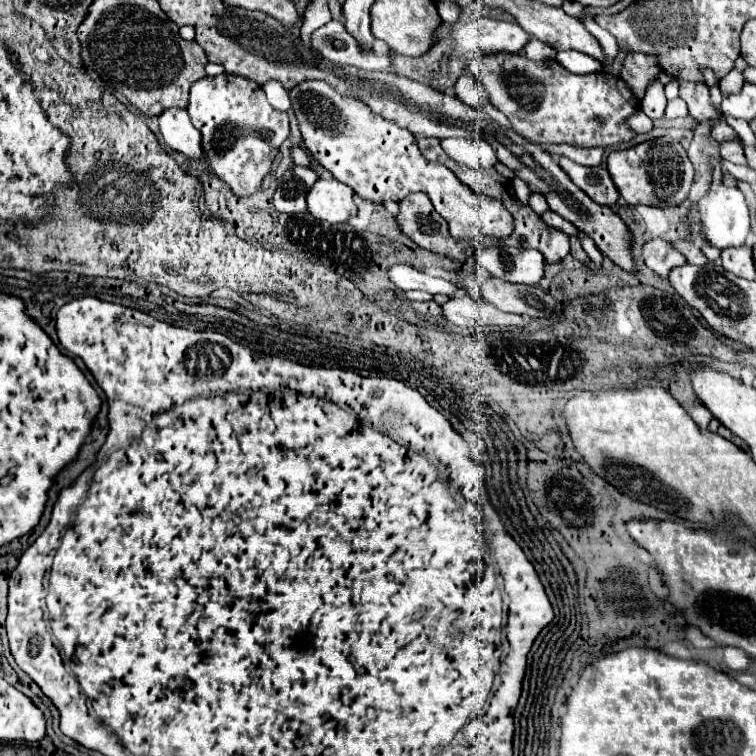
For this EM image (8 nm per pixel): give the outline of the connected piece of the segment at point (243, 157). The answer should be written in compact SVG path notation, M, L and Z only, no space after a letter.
M232 74L206 76L194 82L188 114L202 134L204 162L236 196L252 196L260 188L280 144L290 136L288 114L268 104L260 84Z

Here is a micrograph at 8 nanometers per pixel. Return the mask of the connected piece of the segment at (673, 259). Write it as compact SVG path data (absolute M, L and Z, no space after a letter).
M648 240L642 248L642 258L644 264L660 278L666 278L668 270L672 270L674 266L686 264L686 258L680 252L672 250L672 246L666 240Z

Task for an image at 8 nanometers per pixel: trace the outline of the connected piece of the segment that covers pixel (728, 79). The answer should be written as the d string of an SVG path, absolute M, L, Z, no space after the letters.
M732 70L732 72L728 72L722 80L720 80L720 92L722 92L722 96L726 98L728 94L738 94L740 92L740 88L744 86L744 80L742 80L742 74L738 74L736 70Z

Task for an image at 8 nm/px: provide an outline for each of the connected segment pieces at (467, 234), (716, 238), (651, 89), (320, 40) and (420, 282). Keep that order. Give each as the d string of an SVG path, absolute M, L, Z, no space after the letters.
M308 80L294 86L290 102L300 124L306 148L326 170L340 182L348 184L358 196L372 202L394 200L410 192L426 192L436 212L448 222L454 238L506 238L512 232L514 218L496 198L478 196L452 170L438 162L428 162L418 146L416 136L386 118L374 114L364 102L340 96L330 84Z
M716 172L706 198L700 200L704 236L708 236L708 242L720 248L740 246L750 234L750 212L744 194L738 188L722 186L718 174L720 172Z
M654 82L646 88L646 96L640 104L640 108L646 112L646 116L654 118L662 118L664 108L666 108L666 96L664 96L664 86L660 82Z
M330 20L316 30L316 50L336 66L356 66L364 70L388 70L388 56L364 54L356 40L346 32L342 22Z
M392 264L388 270L388 280L398 286L400 290L424 290L430 294L446 294L446 296L462 296L462 290L444 278L434 278L424 274L422 270L416 270L408 264Z

